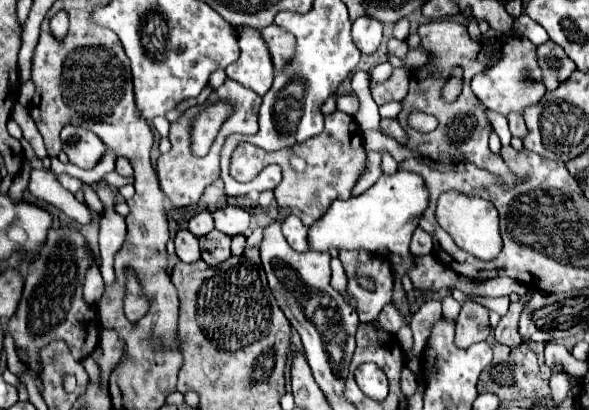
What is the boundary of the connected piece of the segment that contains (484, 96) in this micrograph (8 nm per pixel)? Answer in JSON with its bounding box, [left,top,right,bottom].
[472,34,546,116]

